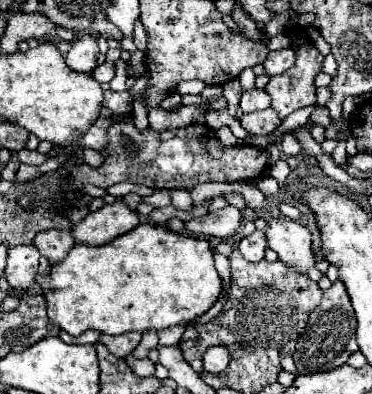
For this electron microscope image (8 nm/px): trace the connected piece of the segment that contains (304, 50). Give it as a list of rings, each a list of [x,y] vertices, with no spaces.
[[[292,31],[292,49],[296,51],[296,63],[290,71],[282,73],[282,75],[274,75],[270,77],[268,85],[266,85],[266,93],[272,97],[272,107],[276,109],[278,117],[286,117],[296,109],[302,109],[306,105],[314,105],[316,103],[316,85],[314,85],[314,77],[320,73],[324,55],[318,53],[318,49],[308,41],[308,37],[304,37],[298,31]]]

